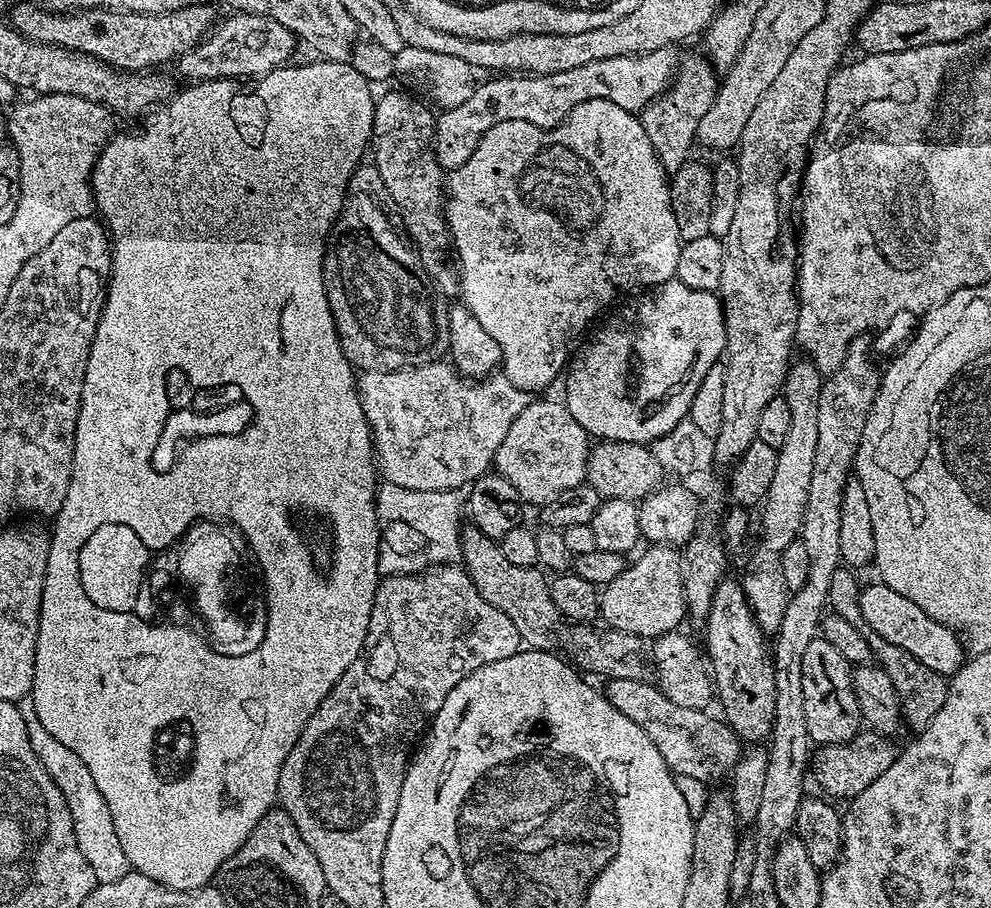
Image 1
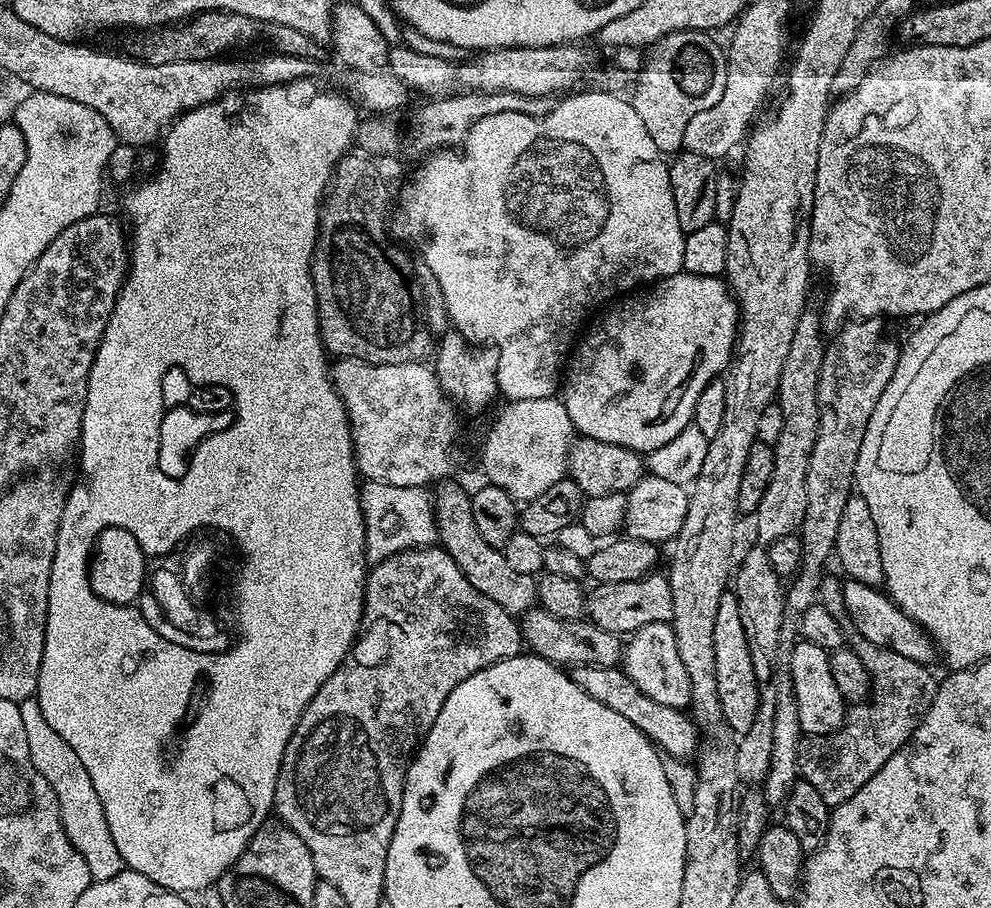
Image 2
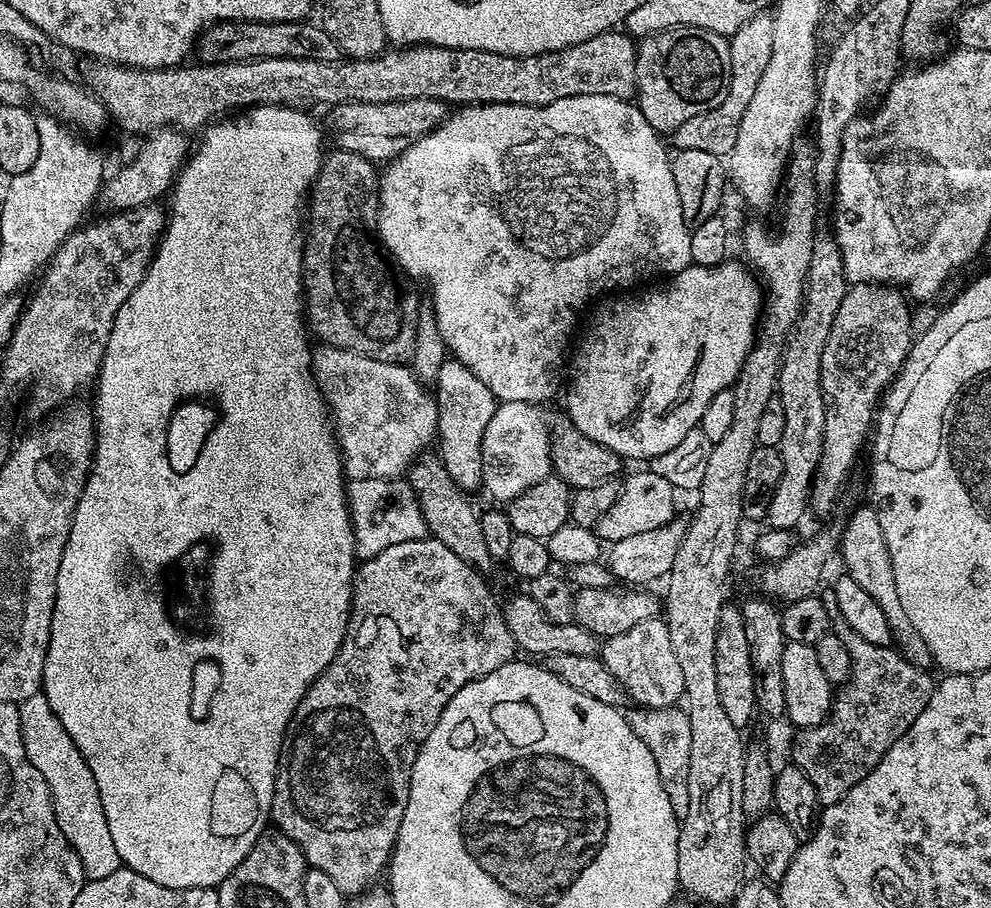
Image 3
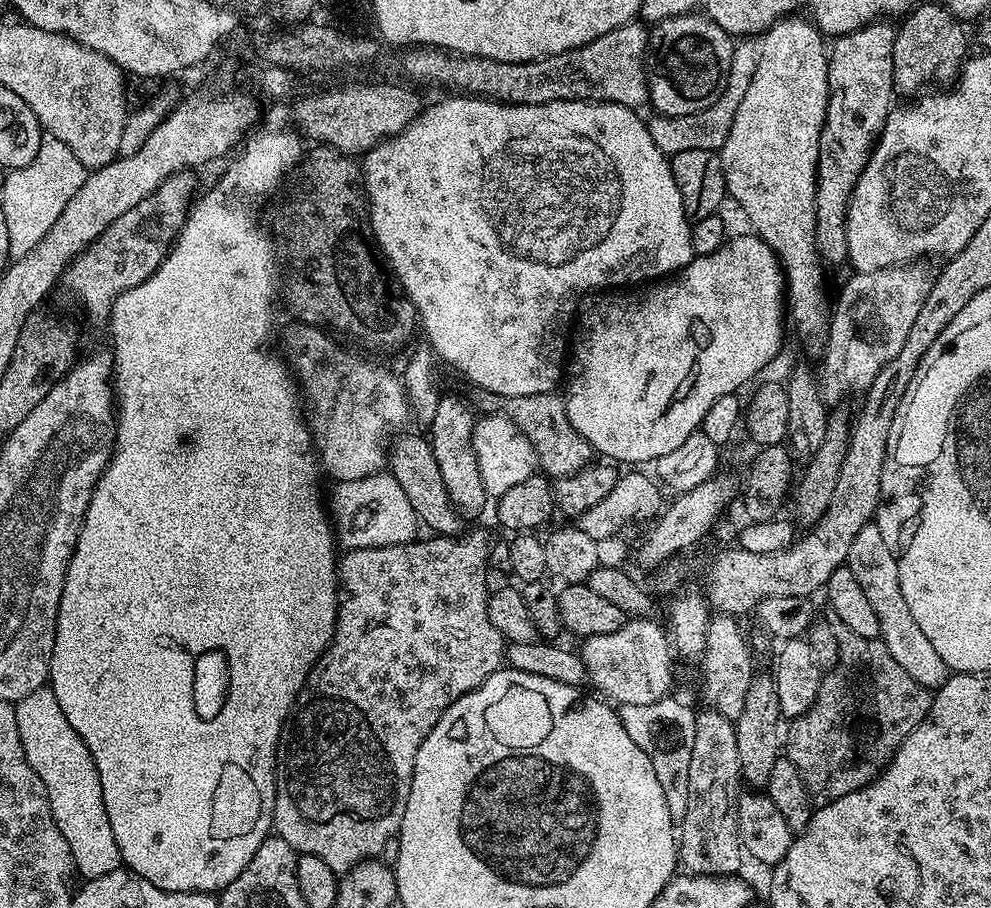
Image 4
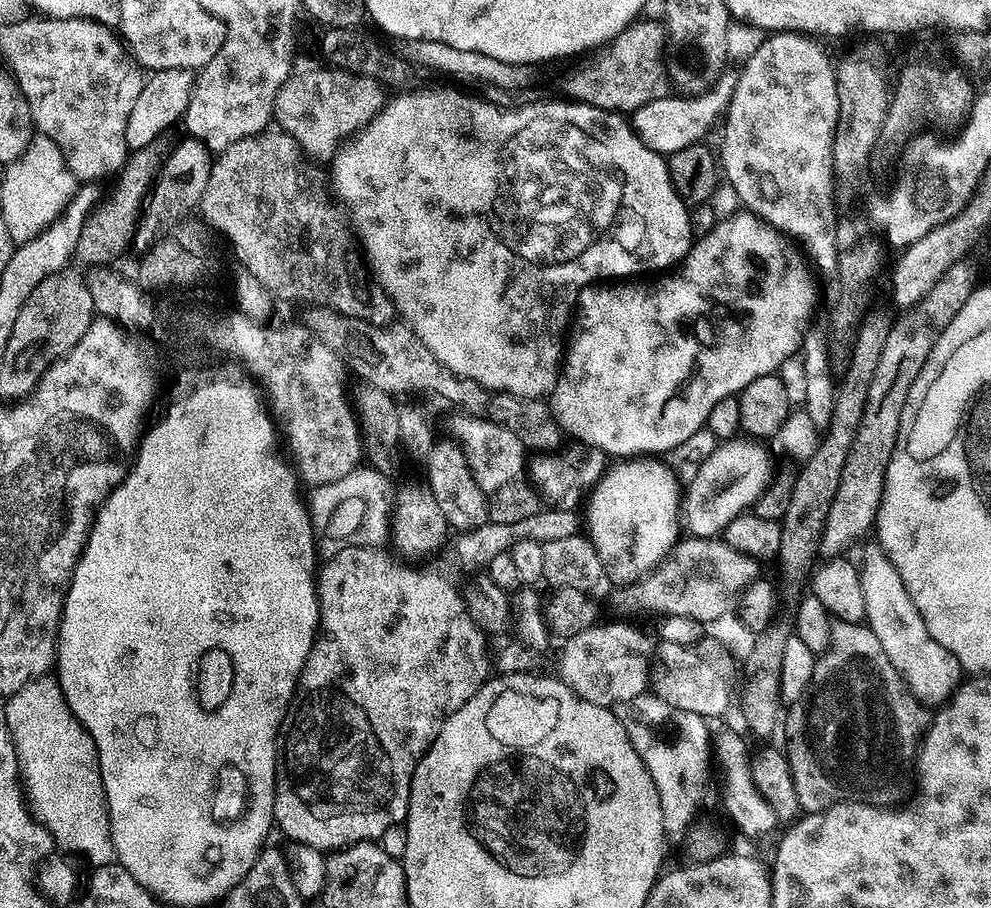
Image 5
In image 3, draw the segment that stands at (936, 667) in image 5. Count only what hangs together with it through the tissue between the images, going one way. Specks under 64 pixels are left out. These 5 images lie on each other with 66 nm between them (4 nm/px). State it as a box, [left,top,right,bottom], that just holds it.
[838,507,932,669]

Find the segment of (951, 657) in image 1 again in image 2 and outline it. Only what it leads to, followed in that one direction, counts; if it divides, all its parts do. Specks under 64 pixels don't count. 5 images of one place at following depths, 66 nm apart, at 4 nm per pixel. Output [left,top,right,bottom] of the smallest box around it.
[844,579,938,665]

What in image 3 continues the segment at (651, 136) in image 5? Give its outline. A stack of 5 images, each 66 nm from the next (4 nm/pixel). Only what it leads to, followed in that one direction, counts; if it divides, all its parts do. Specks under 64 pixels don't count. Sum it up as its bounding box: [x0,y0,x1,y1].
[670,14,772,158]

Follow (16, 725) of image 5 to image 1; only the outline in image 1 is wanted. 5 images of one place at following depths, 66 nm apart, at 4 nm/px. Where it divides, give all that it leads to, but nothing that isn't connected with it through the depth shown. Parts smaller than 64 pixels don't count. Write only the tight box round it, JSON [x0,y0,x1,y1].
[20,702,130,884]

